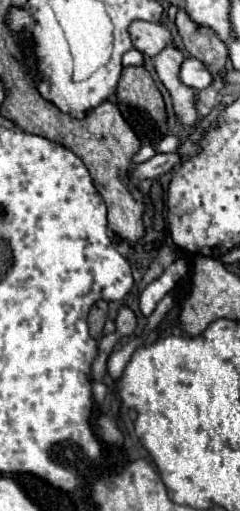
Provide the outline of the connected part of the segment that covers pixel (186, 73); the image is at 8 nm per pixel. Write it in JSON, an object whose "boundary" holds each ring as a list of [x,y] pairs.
{"boundary":[[[188,57],[182,63],[180,79],[182,79],[182,83],[186,83],[192,89],[206,89],[208,85],[212,85],[214,75],[206,69],[206,65],[202,61],[198,61],[194,57]]]}

